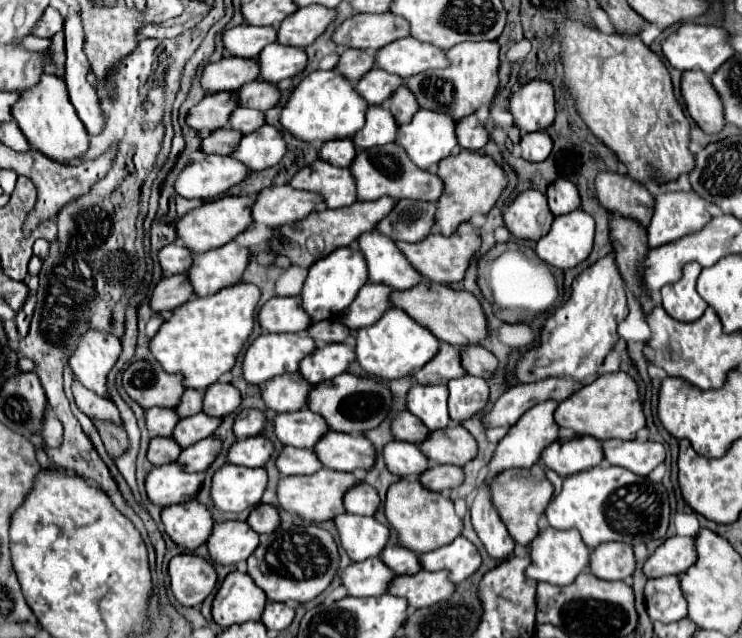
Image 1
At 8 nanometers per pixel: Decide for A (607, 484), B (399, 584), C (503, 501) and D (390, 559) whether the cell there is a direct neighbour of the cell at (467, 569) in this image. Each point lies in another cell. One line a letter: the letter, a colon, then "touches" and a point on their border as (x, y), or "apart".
A: apart
B: touches (441, 570)
C: apart
D: touches (420, 562)

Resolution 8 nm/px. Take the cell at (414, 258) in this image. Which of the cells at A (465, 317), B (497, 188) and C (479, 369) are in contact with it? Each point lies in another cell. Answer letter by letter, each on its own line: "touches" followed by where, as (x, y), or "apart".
A: touches (437, 282)
B: touches (455, 230)
C: apart

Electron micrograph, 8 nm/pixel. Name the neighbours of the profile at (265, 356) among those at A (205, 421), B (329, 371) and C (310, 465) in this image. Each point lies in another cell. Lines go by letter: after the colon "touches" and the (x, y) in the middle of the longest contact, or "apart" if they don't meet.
A: apart
B: touches (305, 356)
C: apart

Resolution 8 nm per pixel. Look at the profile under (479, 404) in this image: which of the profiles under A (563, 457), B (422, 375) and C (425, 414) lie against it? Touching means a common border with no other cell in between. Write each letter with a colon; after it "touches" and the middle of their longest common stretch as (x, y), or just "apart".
A: apart
B: touches (456, 378)
C: touches (447, 404)

